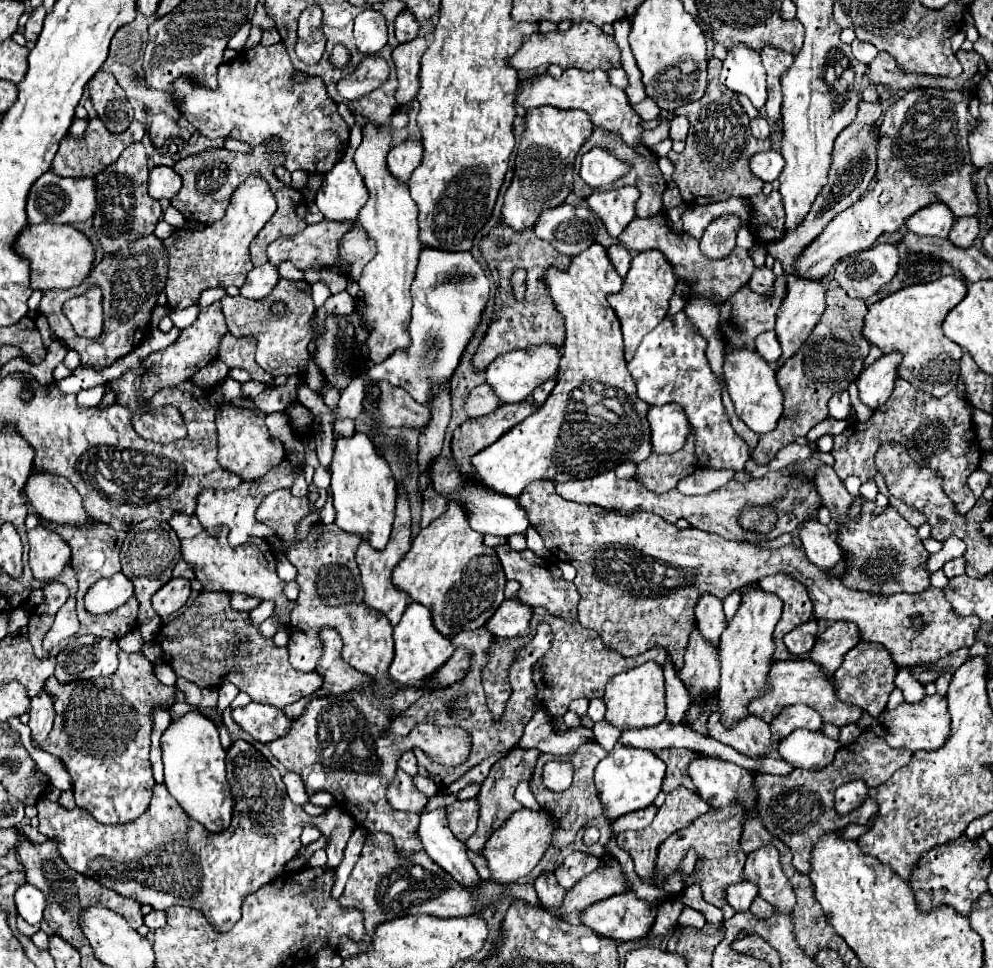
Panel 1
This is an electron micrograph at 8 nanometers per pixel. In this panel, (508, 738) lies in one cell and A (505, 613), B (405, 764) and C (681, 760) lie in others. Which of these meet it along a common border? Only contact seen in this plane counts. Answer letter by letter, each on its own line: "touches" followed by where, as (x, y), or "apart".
A: touches (489, 632)
B: touches (416, 760)
C: apart

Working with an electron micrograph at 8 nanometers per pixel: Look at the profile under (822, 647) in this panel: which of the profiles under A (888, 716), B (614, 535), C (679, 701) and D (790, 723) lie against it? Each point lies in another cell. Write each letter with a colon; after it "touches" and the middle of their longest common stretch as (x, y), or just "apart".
A: apart
B: touches (852, 623)
C: apart
D: apart

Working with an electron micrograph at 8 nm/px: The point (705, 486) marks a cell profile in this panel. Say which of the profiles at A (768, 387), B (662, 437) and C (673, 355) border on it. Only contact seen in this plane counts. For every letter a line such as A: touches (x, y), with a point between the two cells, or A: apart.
A: apart
B: apart
C: touches (719, 469)

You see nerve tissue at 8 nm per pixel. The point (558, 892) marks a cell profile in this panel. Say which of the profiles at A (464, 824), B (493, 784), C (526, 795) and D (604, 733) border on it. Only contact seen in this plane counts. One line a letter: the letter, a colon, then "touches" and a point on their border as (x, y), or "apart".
A: apart
B: apart
C: apart
D: apart

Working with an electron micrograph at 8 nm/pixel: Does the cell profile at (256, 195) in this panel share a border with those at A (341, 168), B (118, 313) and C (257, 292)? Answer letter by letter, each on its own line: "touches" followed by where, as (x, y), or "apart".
A: apart
B: touches (167, 263)
C: touches (246, 278)

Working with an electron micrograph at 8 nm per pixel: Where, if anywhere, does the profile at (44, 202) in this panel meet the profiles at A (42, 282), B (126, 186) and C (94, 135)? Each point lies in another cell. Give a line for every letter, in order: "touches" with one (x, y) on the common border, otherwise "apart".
A: touches (50, 222)
B: touches (95, 199)
C: touches (70, 176)

